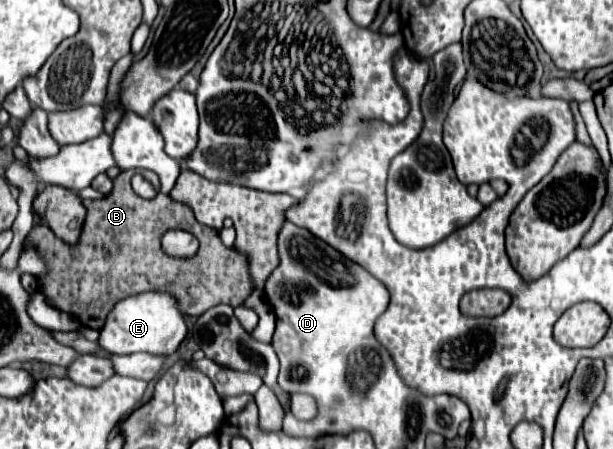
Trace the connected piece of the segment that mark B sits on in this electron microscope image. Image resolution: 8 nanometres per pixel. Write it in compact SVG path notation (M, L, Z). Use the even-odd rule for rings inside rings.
M139 168L137 170L123 170L113 180L113 190L109 196L105 196L103 200L85 200L83 204L87 208L87 218L85 218L83 234L81 234L81 240L77 246L67 246L57 236L45 236L45 226L35 228L27 236L27 240L33 242L39 248L39 252L45 256L47 266L49 266L49 274L45 278L37 280L39 290L45 294L45 298L49 296L49 302L55 308L59 308L61 312L73 314L83 326L101 330L109 312L113 310L113 306L117 302L121 302L127 296L147 292L147 290L167 290L167 292L175 294L179 298L179 306L183 306L183 312L187 316L201 316L205 310L209 310L217 304L227 304L227 306L237 308L237 306L243 306L247 296L251 296L253 280L251 280L251 272L249 272L247 254L241 254L235 248L223 246L223 242L219 238L219 230L213 230L209 226L199 224L193 216L193 210L187 204L173 200L169 194L163 194L155 172L143 170L143 168L141 170ZM133 174L145 176L155 186L155 190L159 194L153 200L139 198L131 190L131 176ZM171 228L187 230L199 240L199 250L193 258L171 258L161 250L161 236Z

